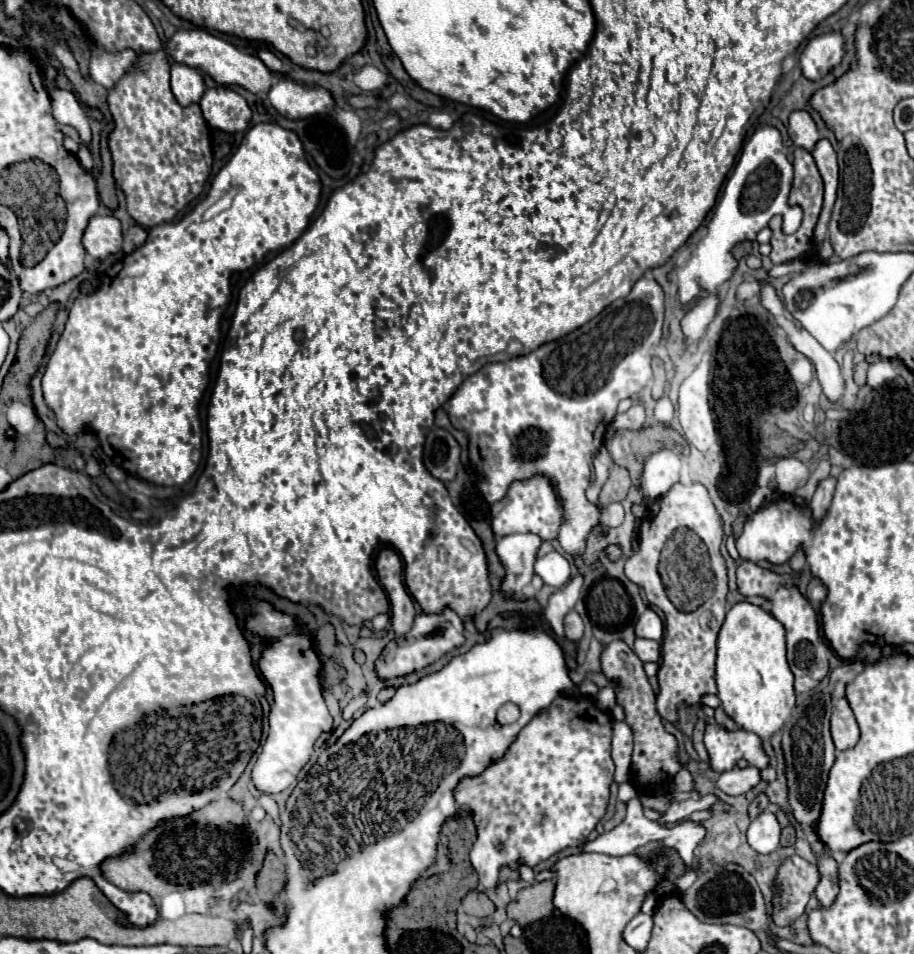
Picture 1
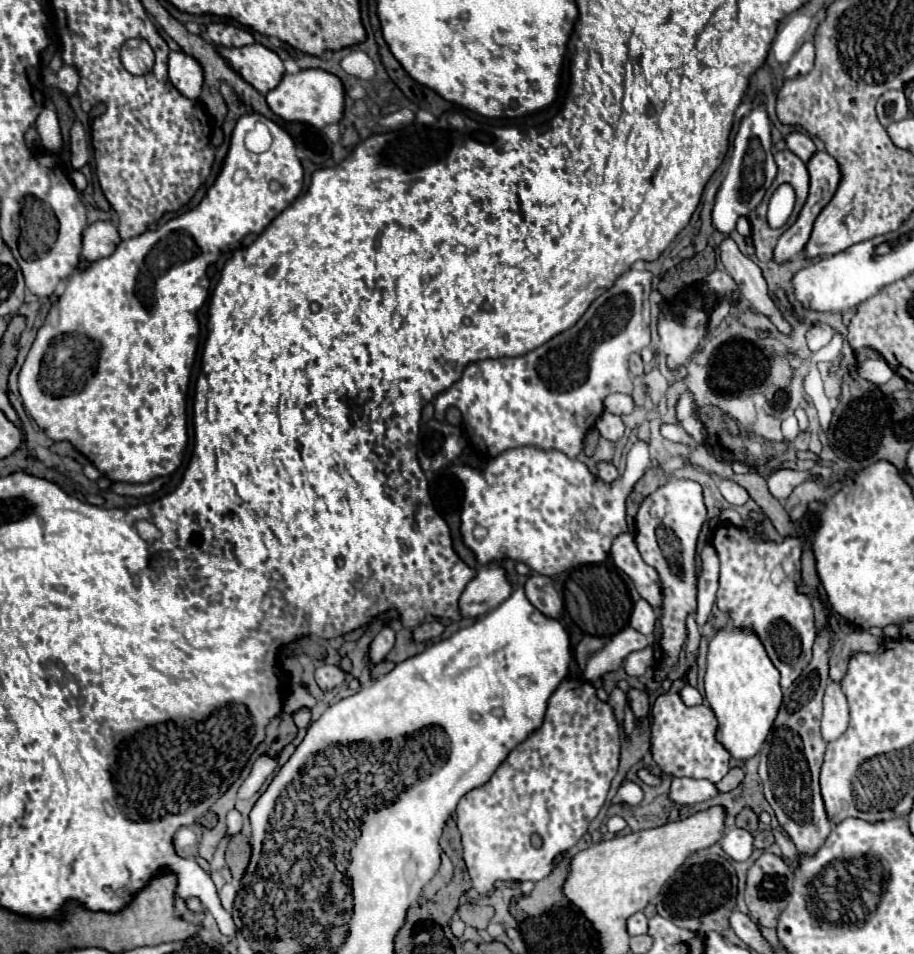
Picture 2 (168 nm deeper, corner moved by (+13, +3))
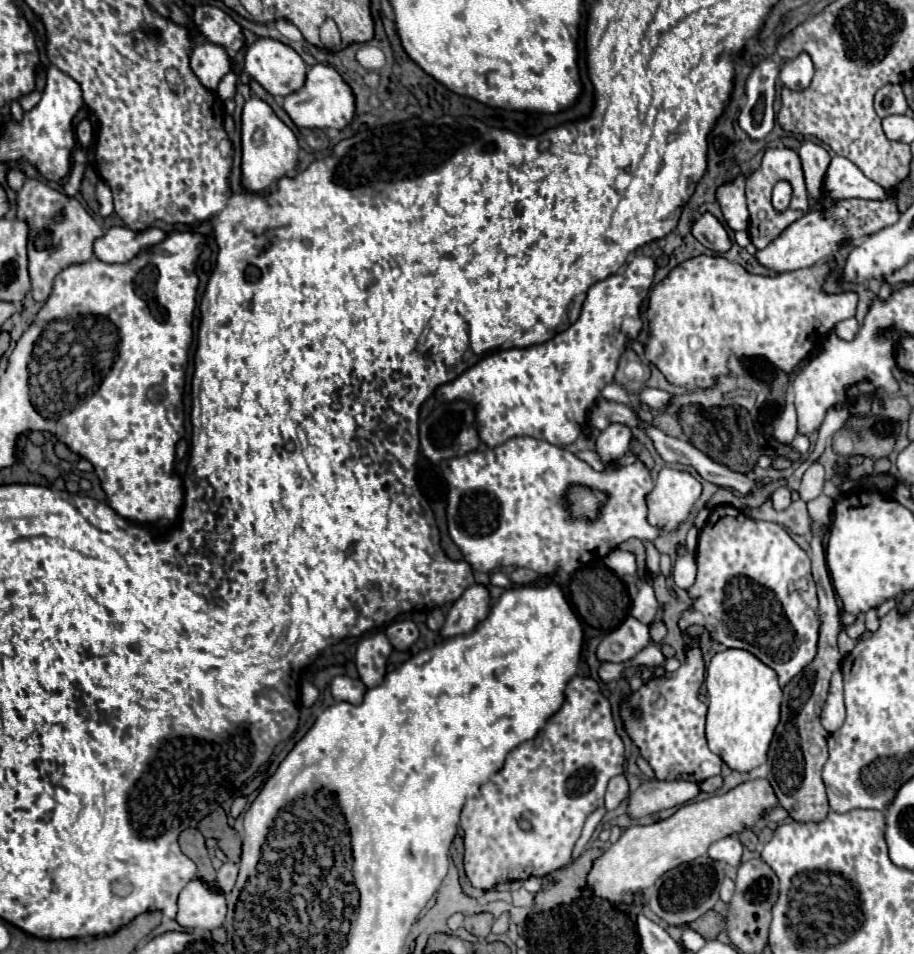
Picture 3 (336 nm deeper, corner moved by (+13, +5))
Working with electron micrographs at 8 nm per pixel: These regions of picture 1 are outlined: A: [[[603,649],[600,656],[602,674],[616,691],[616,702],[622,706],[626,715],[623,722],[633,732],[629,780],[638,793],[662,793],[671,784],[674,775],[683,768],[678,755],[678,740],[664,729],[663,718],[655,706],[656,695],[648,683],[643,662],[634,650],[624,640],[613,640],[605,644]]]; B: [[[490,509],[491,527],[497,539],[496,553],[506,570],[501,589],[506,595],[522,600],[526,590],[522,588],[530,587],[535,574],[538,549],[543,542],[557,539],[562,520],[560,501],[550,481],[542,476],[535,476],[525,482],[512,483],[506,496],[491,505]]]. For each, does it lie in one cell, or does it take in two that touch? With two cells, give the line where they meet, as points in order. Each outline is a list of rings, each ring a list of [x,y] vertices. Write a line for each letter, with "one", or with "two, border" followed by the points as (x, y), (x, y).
A: one
B: two, border (496, 538), (509, 533), (532, 531), (543, 541)

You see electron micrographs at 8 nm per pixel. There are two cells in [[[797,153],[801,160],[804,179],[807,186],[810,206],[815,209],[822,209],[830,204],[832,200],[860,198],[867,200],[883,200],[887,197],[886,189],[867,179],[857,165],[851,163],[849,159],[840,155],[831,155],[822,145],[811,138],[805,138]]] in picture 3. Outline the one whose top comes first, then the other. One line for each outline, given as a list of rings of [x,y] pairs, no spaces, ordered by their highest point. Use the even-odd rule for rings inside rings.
[[[805,138],[797,153],[801,160],[804,179],[807,186],[810,206],[815,209],[822,209],[830,204],[830,201],[822,201],[822,181],[831,161],[831,155],[822,145],[811,138]]]
[[[835,155],[831,158],[822,181],[822,201],[860,198],[883,200],[886,189],[867,179],[849,159]]]

